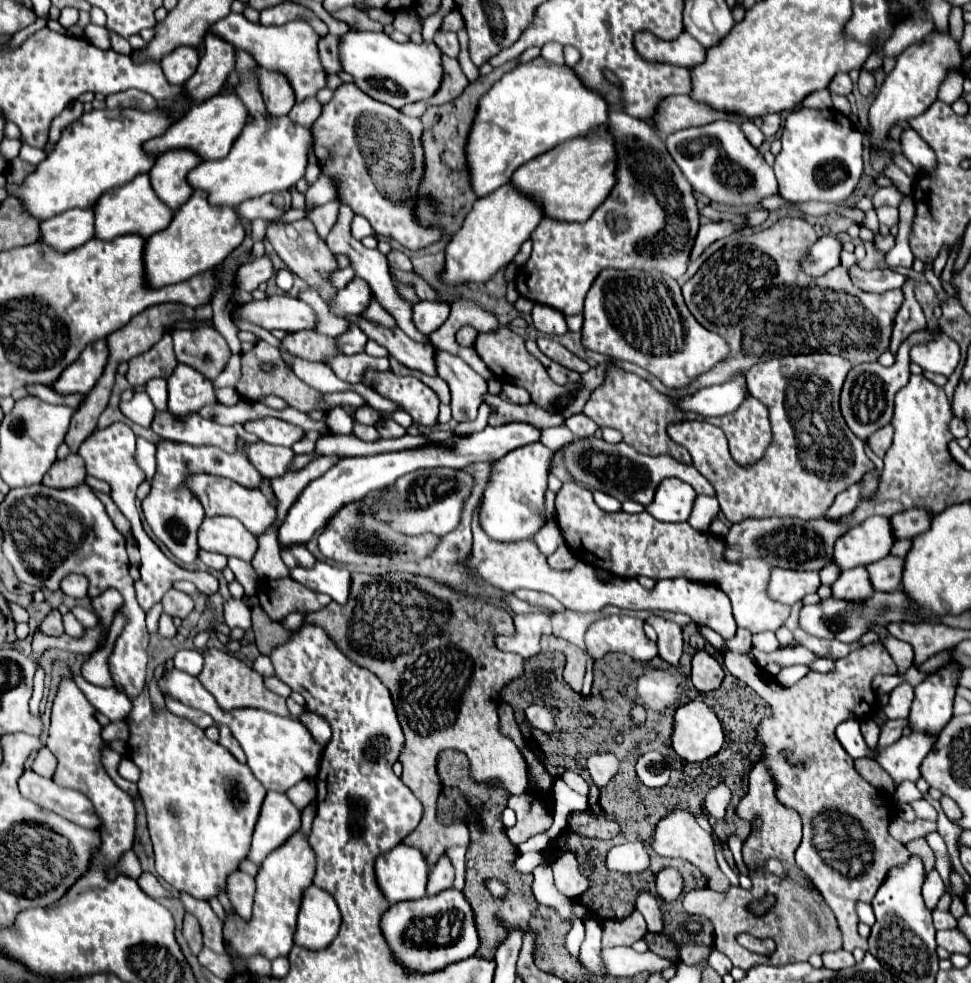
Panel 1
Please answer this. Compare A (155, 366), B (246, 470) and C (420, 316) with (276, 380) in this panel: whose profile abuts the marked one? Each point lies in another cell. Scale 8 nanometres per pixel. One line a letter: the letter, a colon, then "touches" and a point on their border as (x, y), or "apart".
A: apart
B: apart
C: apart

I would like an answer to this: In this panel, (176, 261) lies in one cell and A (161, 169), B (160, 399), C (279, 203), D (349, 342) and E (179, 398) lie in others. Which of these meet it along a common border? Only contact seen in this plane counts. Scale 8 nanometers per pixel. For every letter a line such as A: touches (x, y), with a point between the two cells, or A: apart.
A: touches (185, 201)
B: apart
C: touches (238, 216)
D: apart
E: apart

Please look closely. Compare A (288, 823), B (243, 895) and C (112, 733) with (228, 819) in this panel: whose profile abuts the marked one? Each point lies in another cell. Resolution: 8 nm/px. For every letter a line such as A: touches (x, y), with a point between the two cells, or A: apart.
A: touches (255, 824)
B: touches (228, 876)
C: touches (128, 729)

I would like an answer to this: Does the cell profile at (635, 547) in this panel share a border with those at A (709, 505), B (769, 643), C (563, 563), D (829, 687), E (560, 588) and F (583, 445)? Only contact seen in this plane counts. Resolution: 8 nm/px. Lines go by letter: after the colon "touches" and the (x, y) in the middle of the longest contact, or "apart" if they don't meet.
A: touches (695, 528)
B: touches (762, 631)
C: touches (571, 551)
D: touches (745, 629)
E: touches (709, 584)
F: touches (582, 485)

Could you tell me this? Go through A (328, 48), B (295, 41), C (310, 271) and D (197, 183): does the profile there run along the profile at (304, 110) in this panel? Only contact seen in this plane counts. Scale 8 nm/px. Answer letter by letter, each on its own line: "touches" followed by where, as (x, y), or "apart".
A: apart
B: touches (304, 98)
C: apart
D: touches (298, 123)

